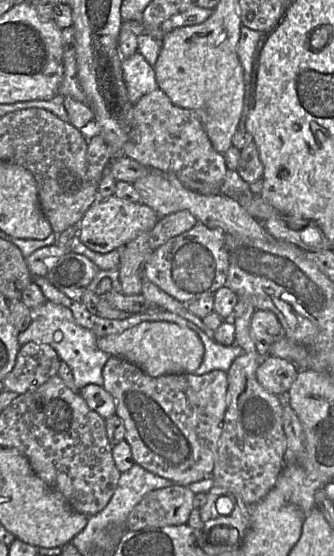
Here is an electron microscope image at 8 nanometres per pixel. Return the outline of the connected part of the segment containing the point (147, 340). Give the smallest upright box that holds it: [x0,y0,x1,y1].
[97,322,204,377]

